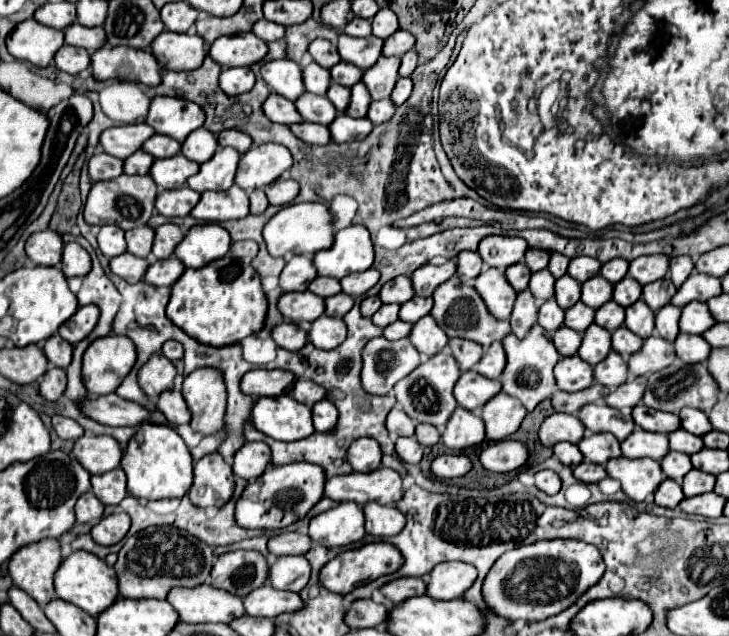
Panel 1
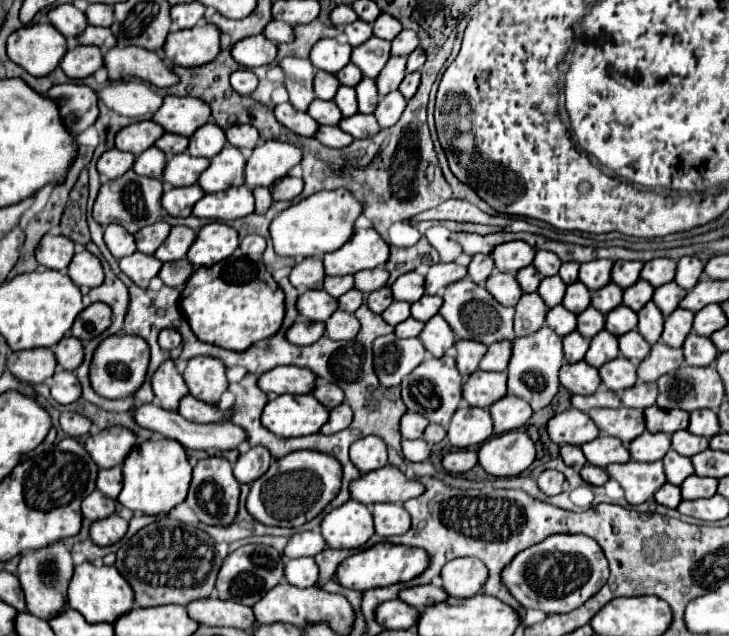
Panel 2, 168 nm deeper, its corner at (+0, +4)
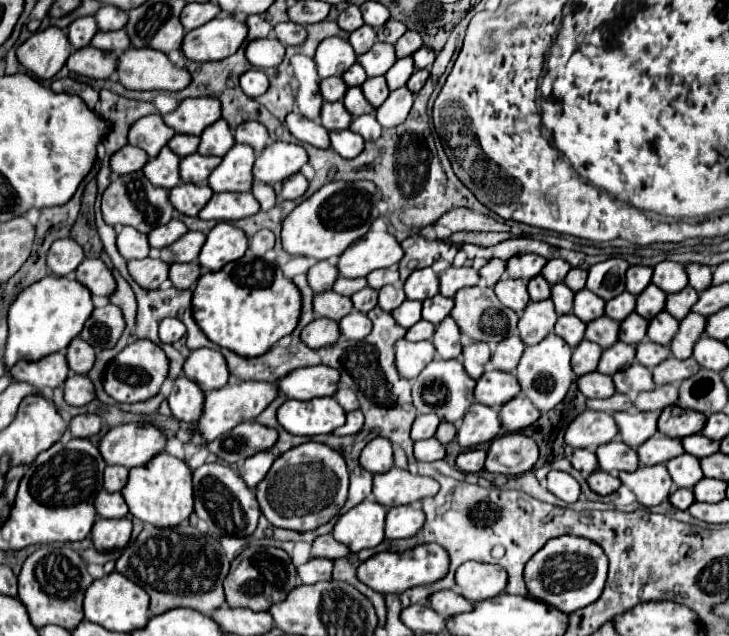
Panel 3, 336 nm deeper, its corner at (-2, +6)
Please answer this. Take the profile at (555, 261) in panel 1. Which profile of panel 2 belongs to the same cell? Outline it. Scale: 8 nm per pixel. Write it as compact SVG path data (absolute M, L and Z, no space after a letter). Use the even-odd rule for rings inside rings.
M563 263L561 269L559 269L559 277L571 285L577 281L577 271L579 271L579 263Z

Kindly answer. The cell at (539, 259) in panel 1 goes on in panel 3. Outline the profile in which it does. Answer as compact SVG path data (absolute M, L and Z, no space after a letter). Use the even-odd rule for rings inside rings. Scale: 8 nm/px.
M549 259L547 261L547 265L543 267L543 271L541 271L541 275L549 281L549 285L555 285L555 283L561 283L563 281L563 277L567 275L567 271L571 269L571 265L567 265L567 261L563 261L563 259Z

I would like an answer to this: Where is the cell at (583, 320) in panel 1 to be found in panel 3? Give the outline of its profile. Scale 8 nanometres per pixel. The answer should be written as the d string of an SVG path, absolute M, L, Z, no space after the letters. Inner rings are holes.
M603 315L603 317L597 317L597 319L587 323L585 339L589 339L589 341L601 345L603 349L607 349L617 341L617 331L619 331L619 323L611 321L607 315Z

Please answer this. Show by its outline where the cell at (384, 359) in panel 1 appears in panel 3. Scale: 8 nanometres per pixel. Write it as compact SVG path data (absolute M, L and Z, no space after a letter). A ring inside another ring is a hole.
M399 339L395 343L395 367L405 379L417 377L433 357L435 347L431 341L411 343L407 339Z

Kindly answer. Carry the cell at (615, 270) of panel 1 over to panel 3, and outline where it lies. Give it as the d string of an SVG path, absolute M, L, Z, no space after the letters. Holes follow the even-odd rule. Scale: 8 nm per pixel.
M631 265L627 269L627 291L637 295L641 293L649 283L651 283L651 267L643 267L643 265Z

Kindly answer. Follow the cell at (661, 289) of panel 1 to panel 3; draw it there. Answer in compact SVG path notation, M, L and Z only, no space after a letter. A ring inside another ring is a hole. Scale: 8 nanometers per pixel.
M685 287L679 293L669 293L667 301L665 301L665 309L675 317L675 319L683 319L689 311L691 305L699 299L699 293L693 287Z

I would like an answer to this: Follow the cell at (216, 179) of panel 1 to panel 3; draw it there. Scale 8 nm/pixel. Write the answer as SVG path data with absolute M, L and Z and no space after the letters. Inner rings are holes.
M233 145L223 157L221 165L209 175L209 187L219 191L251 191L251 169L255 163L255 151L249 145Z

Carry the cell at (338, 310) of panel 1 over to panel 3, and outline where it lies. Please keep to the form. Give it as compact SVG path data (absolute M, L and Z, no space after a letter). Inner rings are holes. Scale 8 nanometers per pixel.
M365 287L357 293L351 295L351 301L353 301L353 307L361 313L369 313L375 305L377 305L377 291L371 289L371 287Z

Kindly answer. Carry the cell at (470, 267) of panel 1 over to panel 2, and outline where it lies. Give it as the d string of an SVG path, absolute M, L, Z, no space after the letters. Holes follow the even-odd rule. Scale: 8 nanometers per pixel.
M475 255L471 265L469 265L469 277L475 281L475 283L485 283L487 277L493 273L493 259L491 255Z

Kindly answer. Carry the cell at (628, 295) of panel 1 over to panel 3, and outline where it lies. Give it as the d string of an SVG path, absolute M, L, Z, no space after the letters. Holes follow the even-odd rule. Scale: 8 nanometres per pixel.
M651 283L651 285L645 287L643 293L637 295L637 307L635 307L635 311L641 317L651 319L651 317L655 317L655 313L659 313L663 309L663 305L665 305L665 293Z

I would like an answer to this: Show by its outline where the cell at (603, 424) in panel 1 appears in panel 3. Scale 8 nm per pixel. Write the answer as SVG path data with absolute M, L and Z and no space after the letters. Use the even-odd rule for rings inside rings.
M619 411L613 419L619 427L619 437L631 449L637 449L657 431L657 411Z

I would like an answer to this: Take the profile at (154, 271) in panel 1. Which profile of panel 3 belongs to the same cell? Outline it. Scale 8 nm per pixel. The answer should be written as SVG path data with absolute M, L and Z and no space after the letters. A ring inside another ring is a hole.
M197 261L193 263L173 263L169 267L169 279L177 289L191 289L201 275L201 267Z

